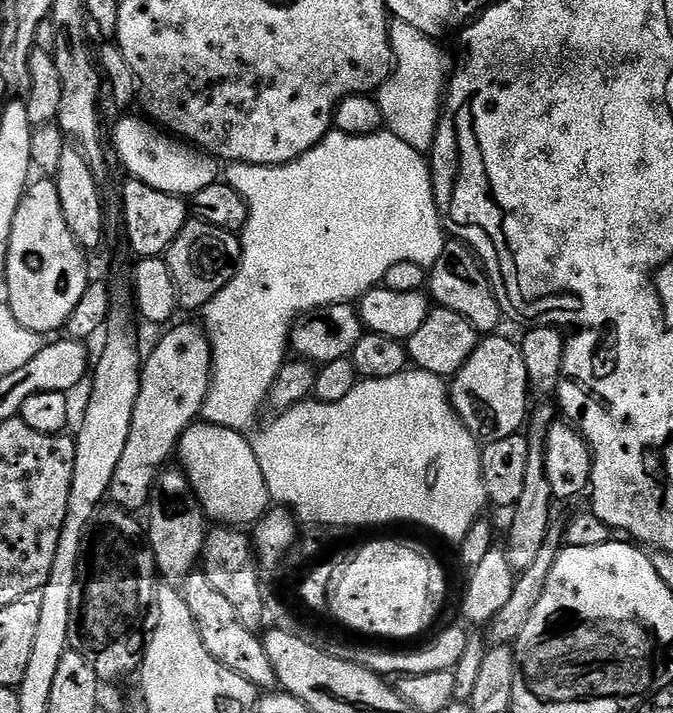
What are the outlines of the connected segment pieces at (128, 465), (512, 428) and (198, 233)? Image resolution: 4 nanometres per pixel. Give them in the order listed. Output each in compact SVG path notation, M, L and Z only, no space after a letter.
M199 323L176 324L167 329L168 333L152 348L152 353L145 355L140 370L138 386L138 402L134 402L134 418L130 422L130 438L126 442L126 450L122 450L122 459L114 470L112 485L108 491L111 503L117 508L125 508L133 514L147 509L148 499L152 496L152 488L156 485L156 477L173 459L182 434L201 419L204 403L212 385L212 343L208 334Z
M485 335L477 343L474 354L470 354L468 361L456 371L450 384L452 409L456 417L470 429L473 436L484 442L517 435L530 416L526 358L522 358L522 350L515 339L507 340L500 335Z
M192 218L182 226L178 238L174 238L167 250L166 259L174 278L180 308L199 313L234 278L240 264L240 236Z

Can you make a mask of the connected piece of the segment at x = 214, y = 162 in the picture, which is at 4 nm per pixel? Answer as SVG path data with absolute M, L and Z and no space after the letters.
M128 116L118 121L114 128L116 152L133 179L181 198L190 198L221 179L222 166L215 156L202 152L195 145L170 135L147 119L144 120Z

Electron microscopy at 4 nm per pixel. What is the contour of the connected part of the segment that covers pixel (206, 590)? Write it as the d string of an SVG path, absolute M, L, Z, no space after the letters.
M203 570L191 572L182 582L182 591L186 606L190 606L190 614L198 626L198 634L202 634L202 646L206 646L210 658L222 662L222 666L234 670L234 674L246 678L246 682L250 682L258 690L275 689L277 682L274 666L270 666L263 639L242 626L234 605L212 585Z

